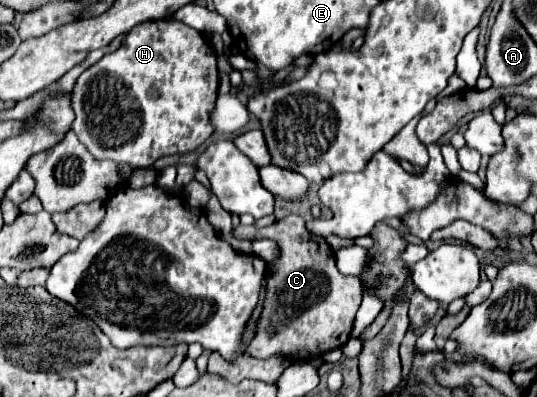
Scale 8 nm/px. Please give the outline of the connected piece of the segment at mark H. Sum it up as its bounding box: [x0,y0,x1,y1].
[72,17,220,167]

